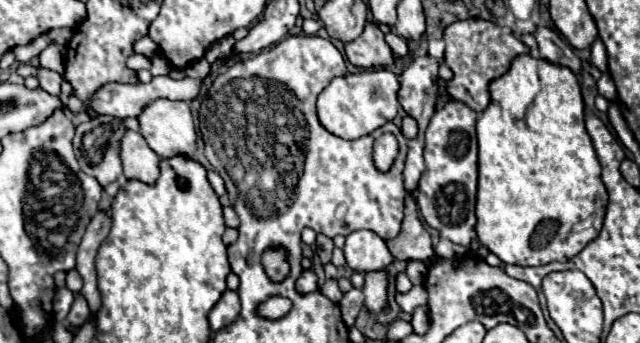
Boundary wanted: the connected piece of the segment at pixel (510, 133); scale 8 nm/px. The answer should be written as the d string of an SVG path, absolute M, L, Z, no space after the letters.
M531 55L517 57L511 63L511 69L499 77L497 81L491 83L491 103L483 111L481 119L477 119L477 141L478 141L478 185L477 185L477 205L475 205L475 233L477 241L487 247L491 253L495 253L503 263L511 265L521 265L521 267L535 267L535 265L545 265L551 261L567 261L575 257L589 241L593 241L603 225L605 209L607 209L607 189L601 181L601 165L593 147L591 137L587 135L585 121L583 121L583 97L581 97L581 87L571 73L571 69L553 65L543 59L535 59Z

